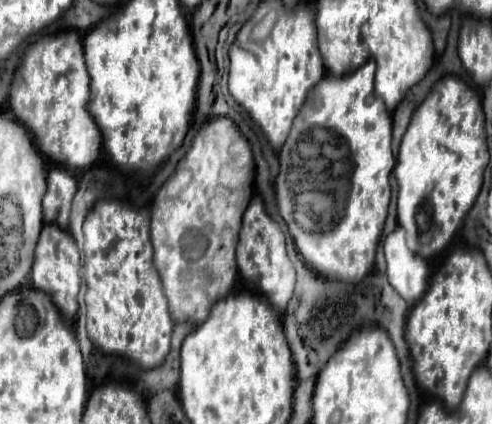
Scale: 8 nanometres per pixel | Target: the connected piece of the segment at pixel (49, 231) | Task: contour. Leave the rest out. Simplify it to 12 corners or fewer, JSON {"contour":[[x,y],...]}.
{"contour":[[45,223],[31,281],[67,319],[77,313],[79,249]]}

